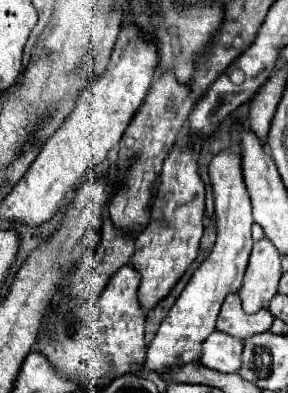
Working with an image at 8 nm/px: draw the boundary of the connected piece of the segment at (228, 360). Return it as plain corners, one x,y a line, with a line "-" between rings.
215,331
203,343
201,363
219,373
237,373
241,369
243,341
221,331

